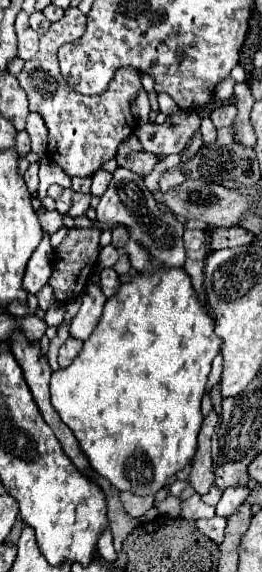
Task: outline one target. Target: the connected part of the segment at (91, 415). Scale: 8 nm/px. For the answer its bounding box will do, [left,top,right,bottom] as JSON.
[51,267,223,495]

